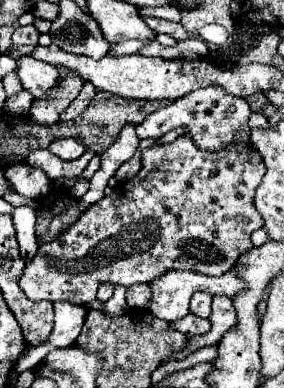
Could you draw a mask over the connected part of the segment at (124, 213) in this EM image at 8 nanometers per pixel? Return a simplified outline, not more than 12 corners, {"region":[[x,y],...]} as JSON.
{"region":[[185,136],[41,244],[19,286],[225,274],[263,226],[265,166]]}

